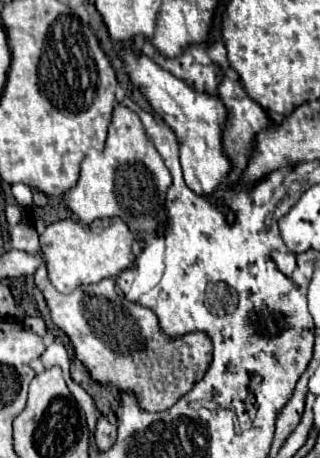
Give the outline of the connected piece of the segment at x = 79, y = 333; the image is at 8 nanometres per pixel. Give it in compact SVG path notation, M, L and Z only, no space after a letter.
M41 264L35 272L35 284L45 296L53 324L69 336L75 358L83 362L91 378L101 384L113 384L119 390L137 392L143 410L159 412L173 406L205 376L211 364L213 346L207 334L193 332L169 342L157 330L153 312L129 302L111 278L81 286L71 294L59 294L49 282L47 266Z

